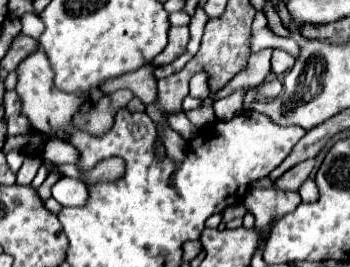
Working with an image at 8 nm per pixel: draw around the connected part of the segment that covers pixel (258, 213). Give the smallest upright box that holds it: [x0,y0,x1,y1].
[243,186,301,228]

